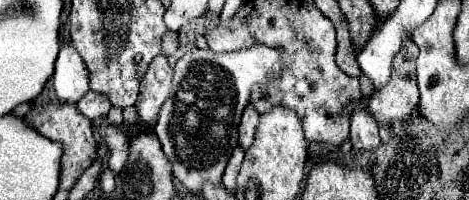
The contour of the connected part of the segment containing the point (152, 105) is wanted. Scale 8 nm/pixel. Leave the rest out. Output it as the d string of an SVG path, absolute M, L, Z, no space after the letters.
M163 55L155 57L155 61L149 65L149 69L141 81L141 93L135 103L139 117L145 123L155 125L161 105L169 97L171 77L173 77L173 69L167 65L167 57L163 57Z

